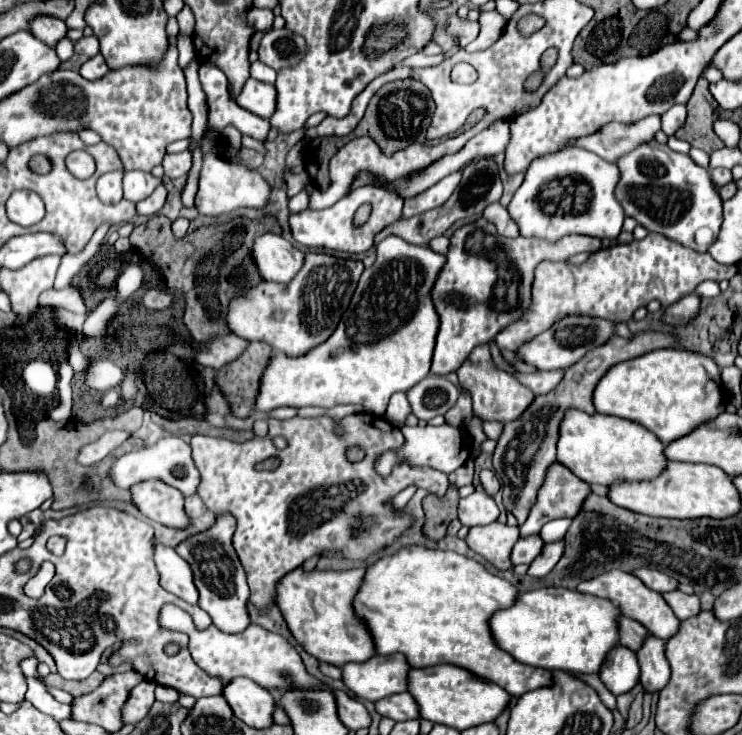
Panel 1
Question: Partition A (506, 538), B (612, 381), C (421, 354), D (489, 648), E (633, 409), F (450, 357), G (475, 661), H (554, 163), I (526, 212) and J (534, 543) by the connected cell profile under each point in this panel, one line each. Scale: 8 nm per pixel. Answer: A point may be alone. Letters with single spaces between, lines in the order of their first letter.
A
B E
C
D G
F
H I
J

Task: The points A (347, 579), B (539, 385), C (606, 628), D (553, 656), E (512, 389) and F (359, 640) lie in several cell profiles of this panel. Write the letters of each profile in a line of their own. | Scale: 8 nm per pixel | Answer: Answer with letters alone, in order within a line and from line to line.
A F
B
C D
E

